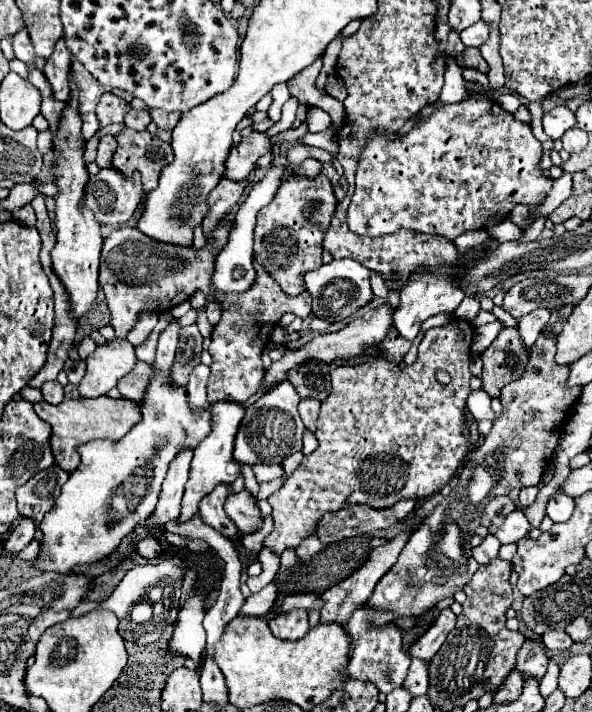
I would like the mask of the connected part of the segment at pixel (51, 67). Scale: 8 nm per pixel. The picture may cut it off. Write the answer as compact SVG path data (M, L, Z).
M60 38L60 42L56 42L56 48L52 56L46 60L46 66L42 70L44 78L52 88L52 96L60 102L64 102L70 94L70 88L68 88L70 60L72 60L72 52L66 48L66 42Z

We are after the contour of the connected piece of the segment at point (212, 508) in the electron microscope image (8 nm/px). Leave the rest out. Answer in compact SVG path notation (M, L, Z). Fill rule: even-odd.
M228 484L216 486L216 490L202 498L200 502L200 518L204 524L220 532L222 536L236 536L238 528L224 514L224 498L228 498Z

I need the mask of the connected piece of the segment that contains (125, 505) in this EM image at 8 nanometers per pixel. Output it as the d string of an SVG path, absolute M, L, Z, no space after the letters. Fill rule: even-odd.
M170 324L158 338L156 358L152 362L154 374L150 376L150 384L146 388L144 398L138 402L140 412L142 412L140 422L124 438L116 442L86 442L78 446L80 466L76 472L70 474L54 506L44 514L44 520L40 522L44 544L40 548L40 556L36 564L38 572L70 574L76 564L94 564L102 560L104 556L112 554L120 546L122 538L134 530L136 522L142 522L144 516L152 512L152 506L156 506L160 486L176 454L182 452L184 448L194 450L210 434L210 422L212 422L210 408L192 410L192 406L188 404L186 388L177 384L170 376L170 370L174 364L174 352L178 344L178 332L180 332L180 326Z

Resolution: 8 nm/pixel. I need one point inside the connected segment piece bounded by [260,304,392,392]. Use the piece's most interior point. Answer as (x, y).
(369, 328)

